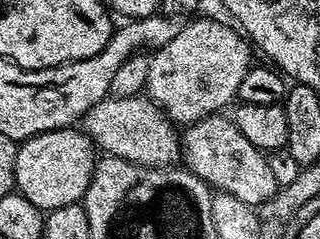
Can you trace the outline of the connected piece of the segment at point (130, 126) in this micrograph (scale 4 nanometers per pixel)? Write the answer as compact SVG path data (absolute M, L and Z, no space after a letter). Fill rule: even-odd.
M107 95L103 101L96 103L86 112L80 125L103 154L123 157L137 165L149 165L152 169L168 169L177 166L184 157L182 138L179 130L174 130L177 129L175 122L146 95Z

